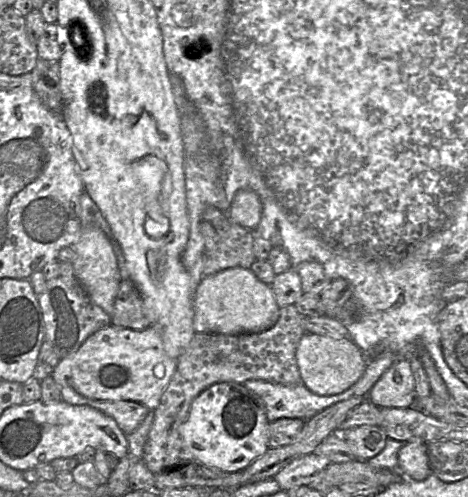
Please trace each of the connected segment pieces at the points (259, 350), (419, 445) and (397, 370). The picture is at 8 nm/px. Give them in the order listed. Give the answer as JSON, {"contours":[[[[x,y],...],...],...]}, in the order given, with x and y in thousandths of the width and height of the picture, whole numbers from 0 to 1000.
{"contours":[[[[630,612],[600,618],[590,650],[553,670],[487,674],[419,668],[402,698],[382,716],[374,748],[329,825],[327,853],[301,920],[316,946],[338,954],[391,936],[385,934],[385,859],[402,837],[410,807],[447,777],[470,769],[519,773],[534,763],[596,773],[643,769],[632,700],[650,668],[645,632]]],[[[878,883],[850,907],[848,944],[874,964],[904,968],[921,954],[912,893],[900,883]]],[[[876,726],[840,730],[801,769],[782,801],[810,821],[885,817],[887,781]]]]}

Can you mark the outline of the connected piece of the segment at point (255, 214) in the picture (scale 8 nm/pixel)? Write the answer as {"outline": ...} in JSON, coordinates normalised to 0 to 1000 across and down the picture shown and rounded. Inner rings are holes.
{"outline":[[[534,380],[511,382],[489,419],[494,445],[541,463],[553,451],[560,429],[560,408],[551,390]]]}

